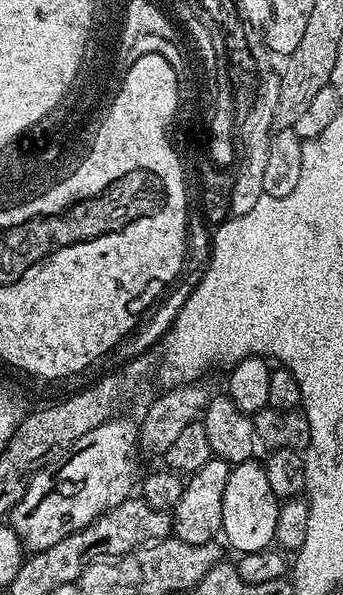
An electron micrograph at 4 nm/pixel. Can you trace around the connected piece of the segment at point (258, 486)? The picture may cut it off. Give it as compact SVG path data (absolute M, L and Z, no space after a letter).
M252 458L232 467L229 482L225 482L225 499L221 501L222 539L228 545L231 543L239 554L265 551L275 544L281 501L269 486L266 467L257 461Z

